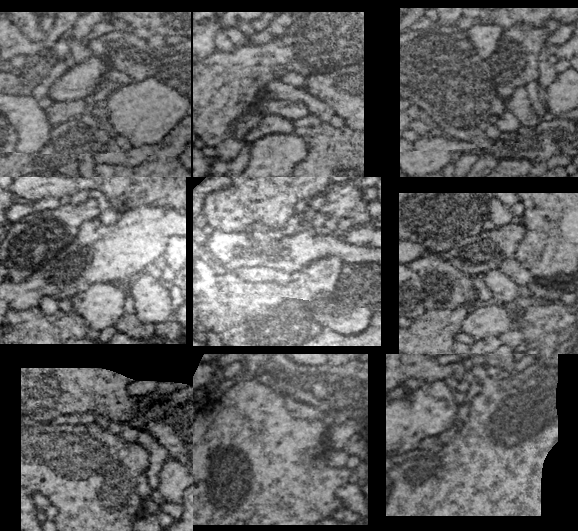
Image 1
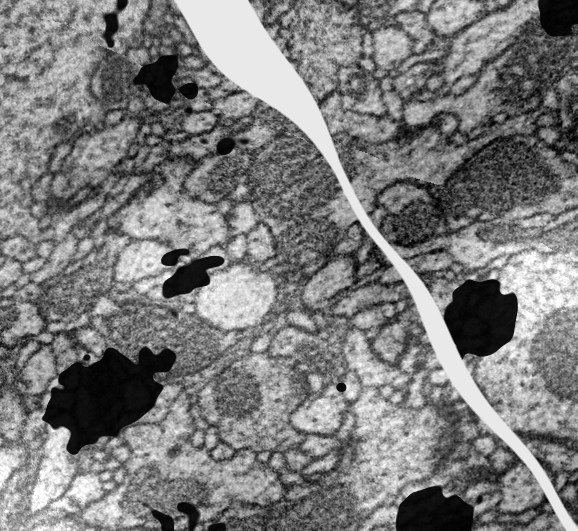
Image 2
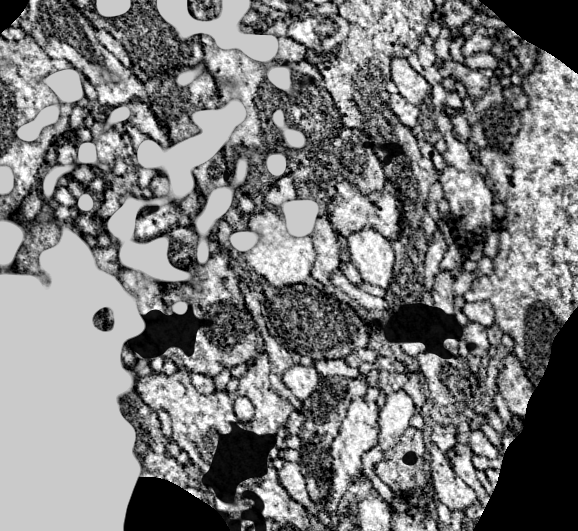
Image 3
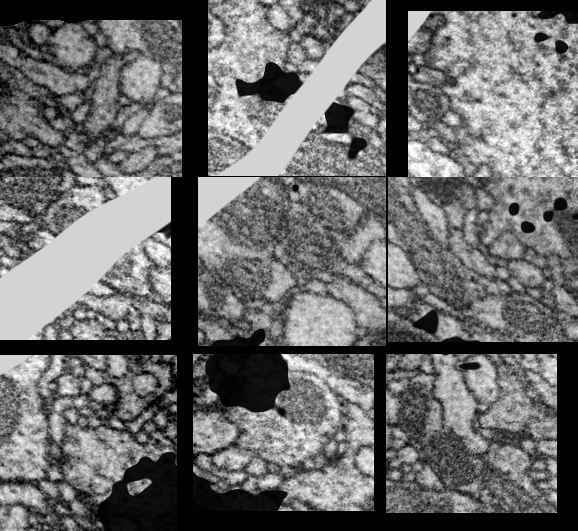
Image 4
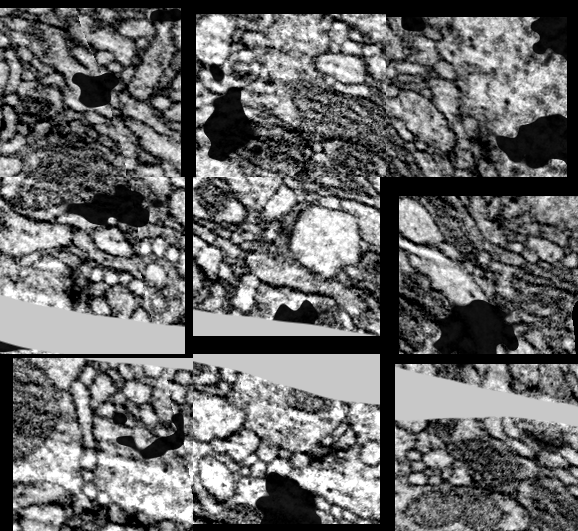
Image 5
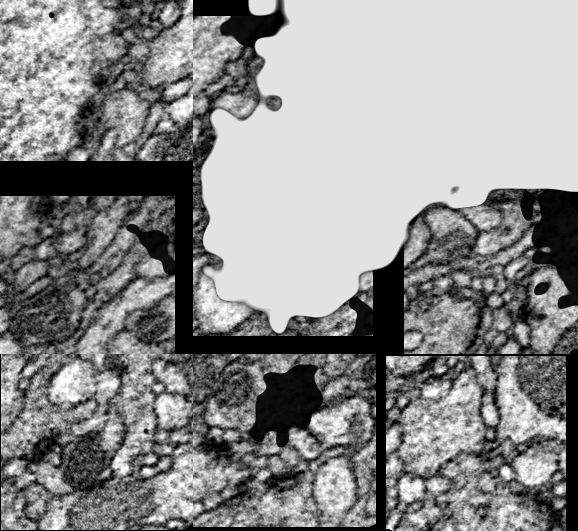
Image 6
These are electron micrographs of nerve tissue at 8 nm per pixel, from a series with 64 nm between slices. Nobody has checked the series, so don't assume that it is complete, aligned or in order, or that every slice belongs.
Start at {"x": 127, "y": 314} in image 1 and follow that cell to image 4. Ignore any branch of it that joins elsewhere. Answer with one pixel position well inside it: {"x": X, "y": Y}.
{"x": 107, "y": 92}

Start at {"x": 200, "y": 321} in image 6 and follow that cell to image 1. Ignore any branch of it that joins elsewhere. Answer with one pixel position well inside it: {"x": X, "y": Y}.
{"x": 144, "y": 111}

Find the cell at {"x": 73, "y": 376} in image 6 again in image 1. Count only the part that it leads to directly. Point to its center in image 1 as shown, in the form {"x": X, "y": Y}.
{"x": 565, "y": 94}

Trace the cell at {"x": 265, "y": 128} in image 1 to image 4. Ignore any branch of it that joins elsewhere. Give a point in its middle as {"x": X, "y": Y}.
{"x": 233, "y": 459}

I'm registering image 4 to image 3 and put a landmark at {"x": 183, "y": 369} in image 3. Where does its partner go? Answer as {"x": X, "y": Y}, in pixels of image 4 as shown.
{"x": 291, "y": 461}

